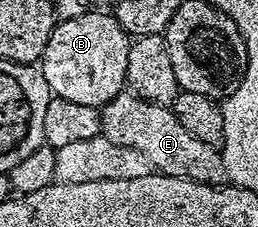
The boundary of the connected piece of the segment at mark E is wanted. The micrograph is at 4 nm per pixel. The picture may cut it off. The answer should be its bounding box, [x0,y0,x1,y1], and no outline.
[100,89,229,187]

